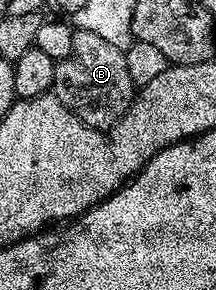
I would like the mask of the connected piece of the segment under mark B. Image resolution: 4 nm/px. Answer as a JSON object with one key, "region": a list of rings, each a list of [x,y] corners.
{"region":[[[76,29],[73,33],[71,55],[56,61],[53,93],[86,126],[106,132],[130,108],[135,100],[137,87],[130,79],[124,51],[113,48],[113,44],[101,40],[101,36],[96,36],[94,32]]]}

